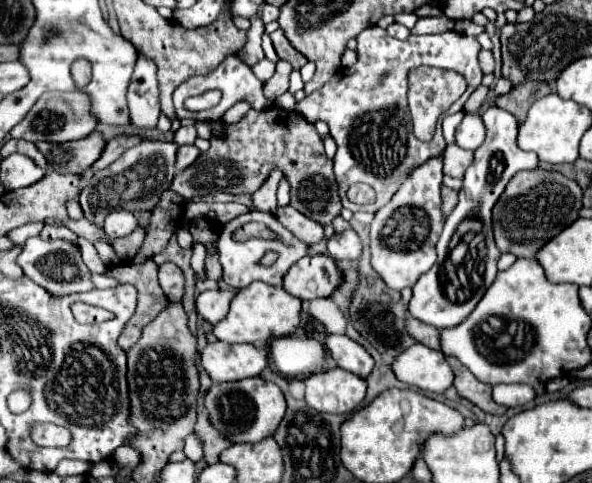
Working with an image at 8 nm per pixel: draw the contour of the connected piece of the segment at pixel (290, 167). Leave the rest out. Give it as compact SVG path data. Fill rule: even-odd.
M277 106L261 114L249 110L237 124L227 126L225 138L211 138L211 148L203 152L187 170L175 176L171 190L185 202L191 202L195 196L215 192L253 194L275 168L289 178L291 206L301 214L323 226L331 224L331 220L341 214L343 206L333 174L333 162L325 158L323 142L315 126L305 124L305 120L295 112L285 112Z

